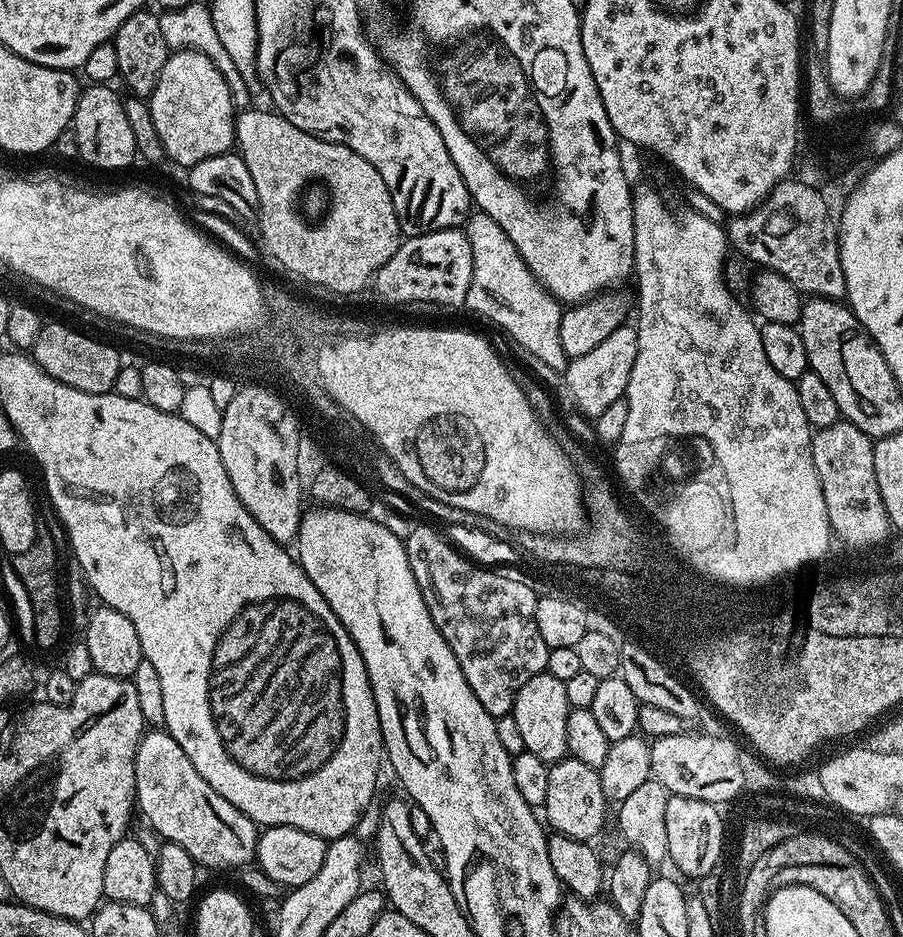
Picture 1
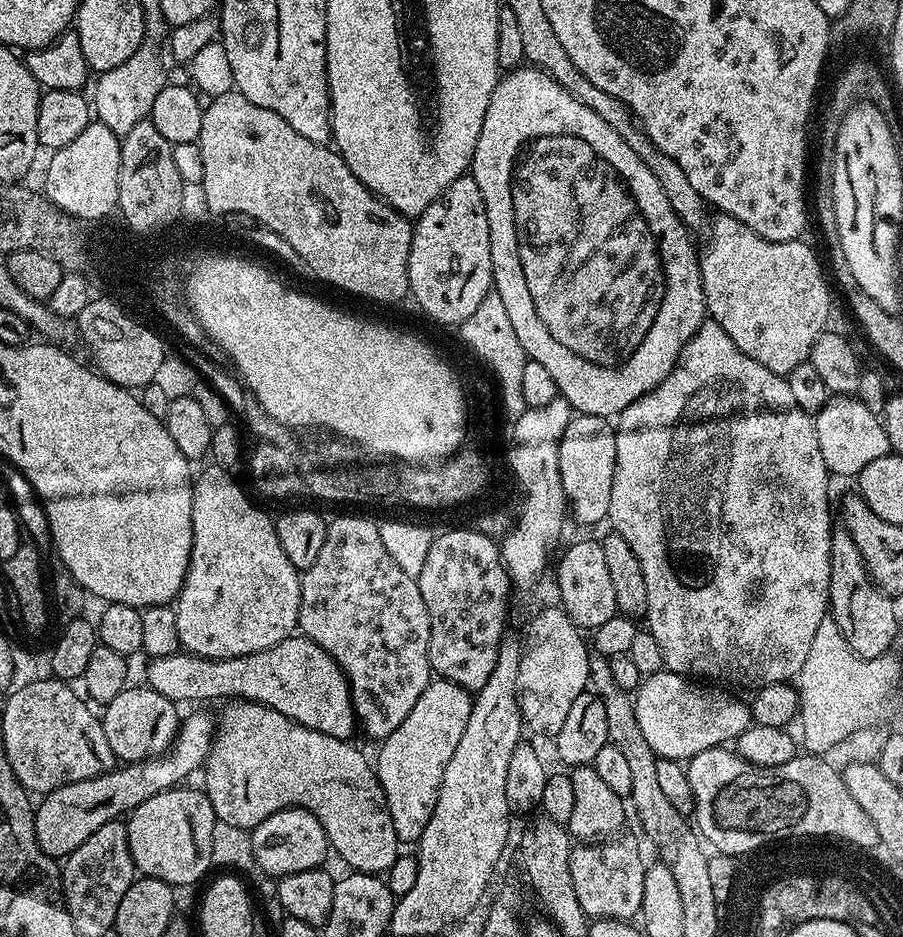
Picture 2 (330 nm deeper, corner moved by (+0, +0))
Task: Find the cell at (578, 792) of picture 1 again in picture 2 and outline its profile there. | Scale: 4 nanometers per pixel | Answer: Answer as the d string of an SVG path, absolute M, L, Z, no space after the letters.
M624 835L603 842L584 842L572 849L571 881L578 903L588 918L631 921L640 915L646 860L640 857L639 842Z

